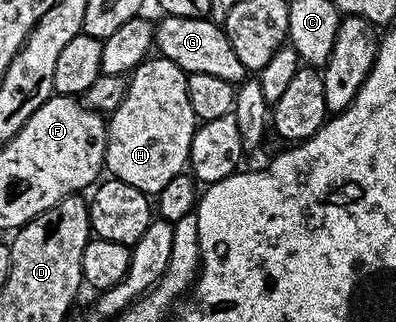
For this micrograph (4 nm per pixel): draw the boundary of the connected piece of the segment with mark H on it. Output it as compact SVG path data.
M146 57L136 69L132 70L125 98L110 114L107 123L108 143L104 149L107 173L149 196L160 194L162 188L166 188L166 184L174 180L174 176L185 173L190 156L190 144L194 140L194 132L198 125L194 108L190 108L188 75L169 58Z

